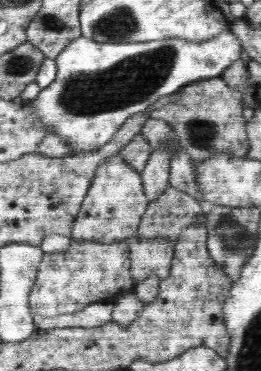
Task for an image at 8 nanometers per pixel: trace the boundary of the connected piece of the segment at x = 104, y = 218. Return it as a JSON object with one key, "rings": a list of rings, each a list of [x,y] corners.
{"rings":[[[119,154],[108,157],[96,169],[88,194],[76,215],[74,224],[72,224],[70,238],[76,241],[100,241],[102,243],[124,241],[138,230],[139,222],[144,216],[148,203],[144,189],[142,189],[140,173],[130,167]]]}

